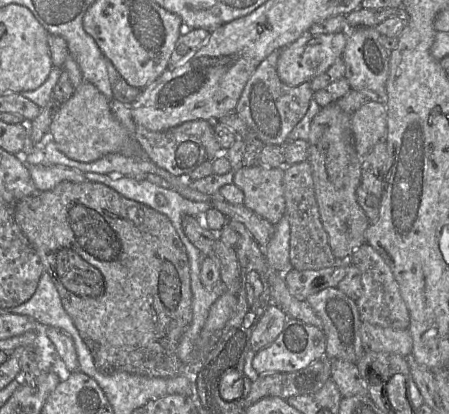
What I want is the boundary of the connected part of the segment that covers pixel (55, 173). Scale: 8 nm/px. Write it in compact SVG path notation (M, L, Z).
M63 165L27 166L37 192L51 190L64 181L82 183L87 180L83 172Z

